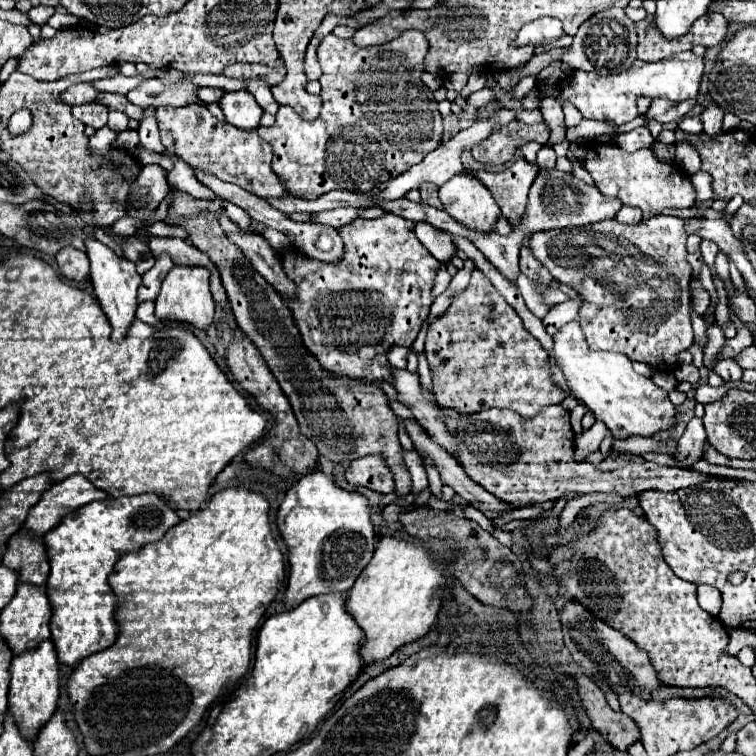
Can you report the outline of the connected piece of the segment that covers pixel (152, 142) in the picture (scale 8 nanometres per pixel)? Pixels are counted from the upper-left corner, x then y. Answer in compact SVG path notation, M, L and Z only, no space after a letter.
M153 107L145 109L145 119L143 119L141 125L139 125L139 137L141 137L141 143L139 143L139 145L141 145L143 149L151 151L151 153L159 153L159 155L163 155L165 147L163 147L163 143L161 143L159 127L157 127L157 123L155 123L153 111L155 111Z

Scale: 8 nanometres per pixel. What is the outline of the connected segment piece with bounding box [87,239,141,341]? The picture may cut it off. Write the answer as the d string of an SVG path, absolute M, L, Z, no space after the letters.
M97 239L87 241L87 257L91 261L91 281L95 289L95 297L107 315L111 327L113 327L113 341L123 341L127 335L127 329L131 327L131 321L135 319L137 311L137 287L141 283L141 275L135 271L135 263L117 257L109 247L99 243Z

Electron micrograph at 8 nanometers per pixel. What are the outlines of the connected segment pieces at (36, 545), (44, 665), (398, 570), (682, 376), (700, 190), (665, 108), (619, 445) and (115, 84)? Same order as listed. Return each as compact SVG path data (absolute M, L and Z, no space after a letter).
M25 529L11 537L1 563L15 569L19 573L19 581L31 581L33 585L45 585L49 575L43 539L33 539Z
M51 641L39 643L35 649L25 651L23 655L15 657L9 667L11 673L11 685L9 685L9 713L13 715L15 723L31 741L35 741L39 727L51 719L51 715L57 709L57 697L59 697L59 663L55 657L55 649Z
M379 539L373 559L361 571L345 601L345 609L365 633L359 649L363 665L383 661L399 647L427 635L429 627L437 619L441 607L439 593L445 585L445 577L433 567L433 559L425 549L401 539Z
M679 365L673 375L677 381L689 381L691 385L699 381L699 369L695 365Z
M703 171L691 175L691 183L693 183L695 191L697 191L697 201L695 201L695 205L699 205L701 201L707 201L707 199L713 197L711 179L709 179L709 177L711 177L711 175L707 175L707 173L703 173Z
M655 99L649 107L649 111L645 113L645 127L649 125L649 121L659 121L659 123L671 123L671 121L679 121L681 117L685 117L691 109L693 109L695 101L681 101L681 103L671 103L665 99Z
M613 437L613 449L617 451L625 451L625 453L633 453L633 455L641 455L641 453L669 453L675 455L677 453L677 443L657 443L655 439L645 439L645 437L629 437L627 441L615 439Z
M115 73L113 77L107 77L107 79L99 79L99 81L93 81L91 85L95 85L95 89L99 91L111 91L111 93L129 93L135 85L139 85L143 81L141 75L137 77L125 77L121 73Z

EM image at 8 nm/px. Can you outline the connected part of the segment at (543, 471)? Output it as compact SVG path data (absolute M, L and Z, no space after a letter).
M561 405L545 407L539 417L531 421L525 421L511 409L489 409L475 415L461 415L453 409L439 409L439 413L441 419L445 419L447 427L453 429L453 437L459 445L457 461L463 465L465 473L511 507L541 505L569 493L585 495L601 491L633 495L649 489L679 491L697 487L713 477L693 469L667 467L647 461L629 461L615 471L601 471L591 463L575 463L571 451L575 433L569 423L569 411L565 411Z

